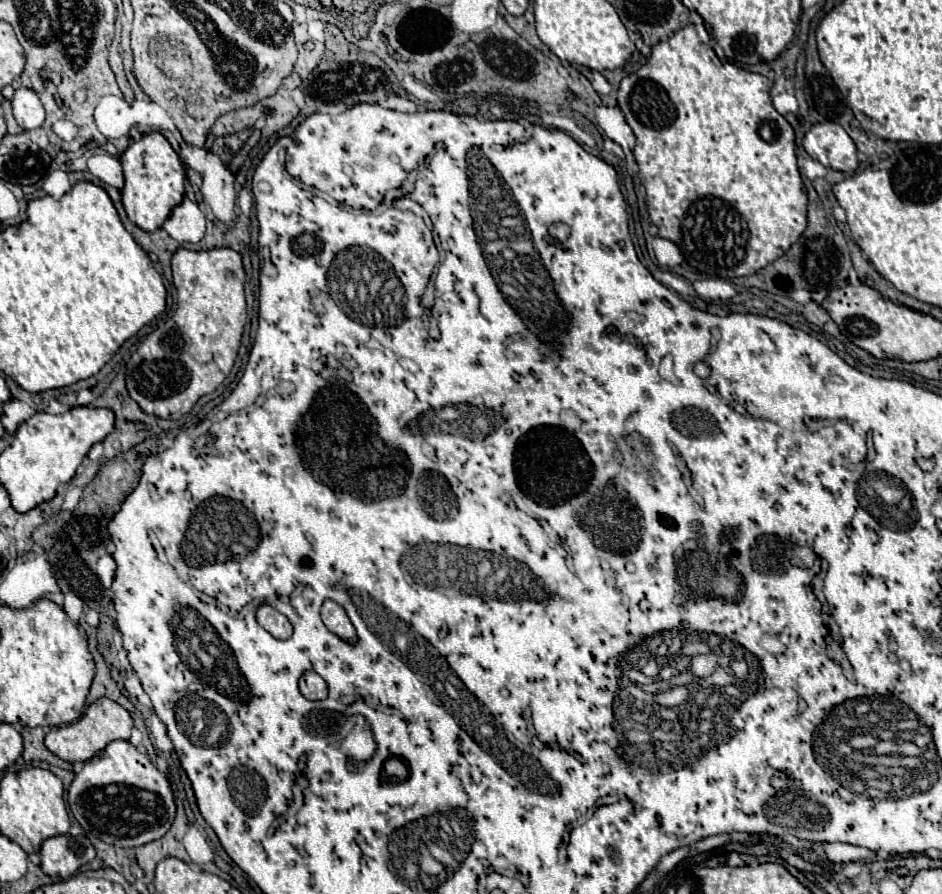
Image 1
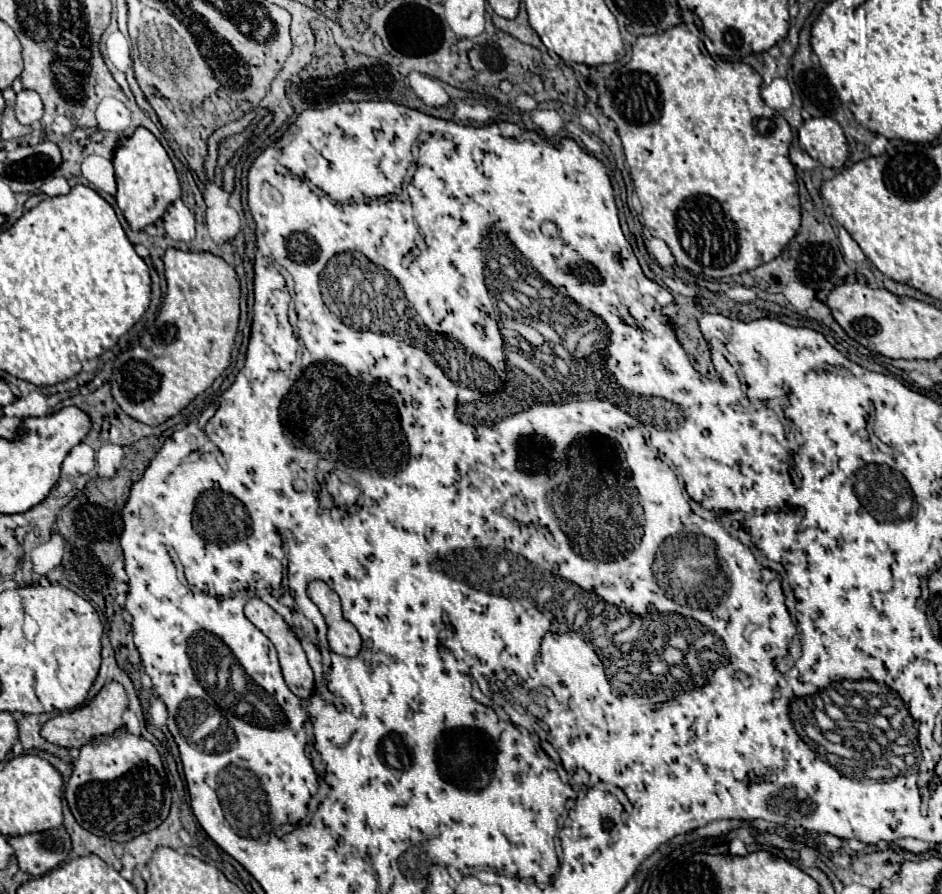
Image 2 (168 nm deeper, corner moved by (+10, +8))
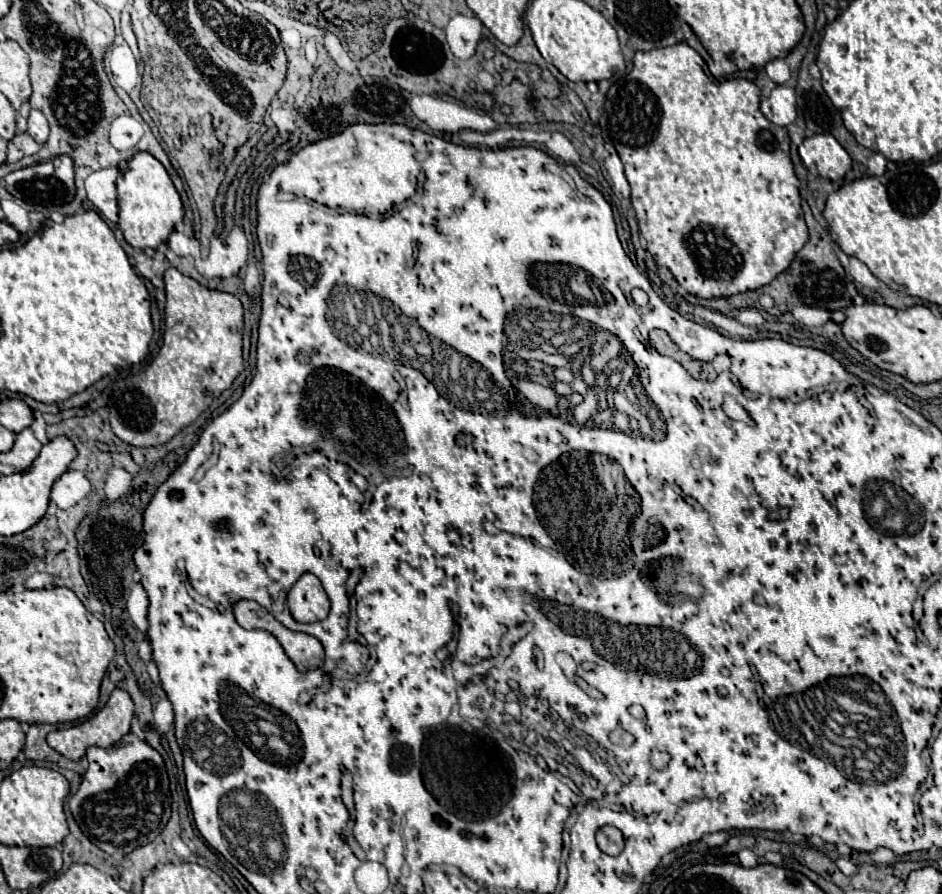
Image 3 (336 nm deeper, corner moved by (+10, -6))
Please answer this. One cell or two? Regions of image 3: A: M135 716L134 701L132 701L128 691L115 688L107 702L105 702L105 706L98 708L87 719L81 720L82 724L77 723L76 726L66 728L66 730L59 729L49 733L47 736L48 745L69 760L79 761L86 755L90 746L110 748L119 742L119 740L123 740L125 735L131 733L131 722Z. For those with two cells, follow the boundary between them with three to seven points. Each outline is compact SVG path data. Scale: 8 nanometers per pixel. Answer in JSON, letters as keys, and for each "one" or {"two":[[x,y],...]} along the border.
{"A":"one"}

